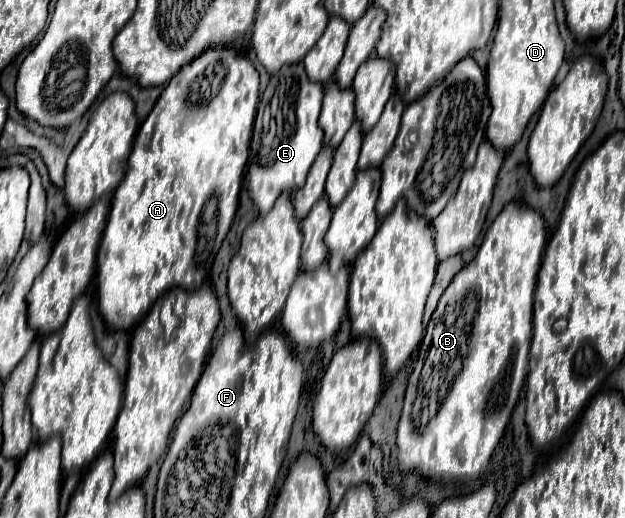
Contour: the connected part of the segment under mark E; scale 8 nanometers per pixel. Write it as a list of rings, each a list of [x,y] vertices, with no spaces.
[[[301,63],[283,67],[277,75],[273,75],[265,93],[261,95],[251,139],[255,169],[249,169],[247,173],[251,199],[255,201],[261,215],[271,211],[279,193],[303,187],[307,171],[323,145],[323,129],[317,123],[321,99],[323,85],[309,81]]]

